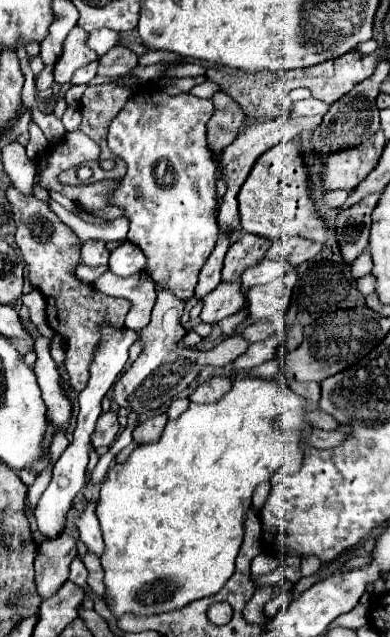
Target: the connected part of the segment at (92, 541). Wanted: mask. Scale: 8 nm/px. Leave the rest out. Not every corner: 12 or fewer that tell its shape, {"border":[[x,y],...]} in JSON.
{"border":[[97,502],[87,508],[77,518],[81,542],[101,556],[103,540],[95,514]]}

